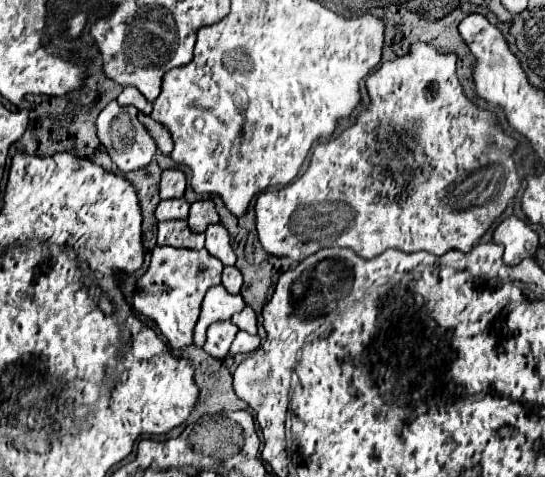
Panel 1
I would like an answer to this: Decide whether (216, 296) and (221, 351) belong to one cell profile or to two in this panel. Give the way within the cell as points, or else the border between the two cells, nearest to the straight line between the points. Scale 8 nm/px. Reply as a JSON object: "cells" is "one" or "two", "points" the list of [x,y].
{"cells":"two","points":[[203,348],[203,345],[206,341],[206,332],[209,328],[209,325],[211,325],[211,323],[216,323],[217,321],[227,319],[231,320]]}

